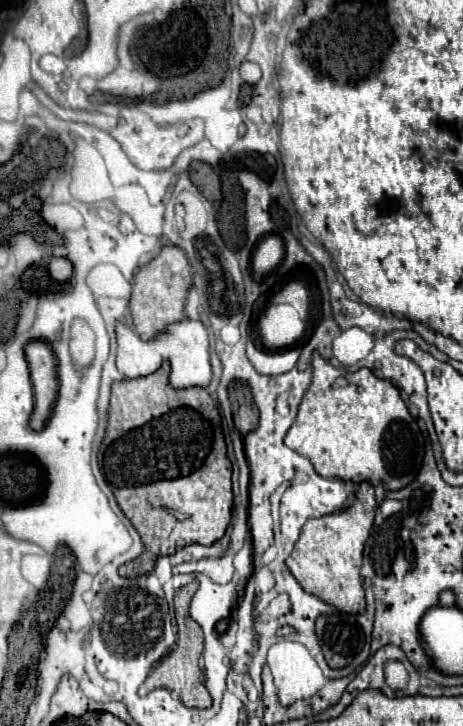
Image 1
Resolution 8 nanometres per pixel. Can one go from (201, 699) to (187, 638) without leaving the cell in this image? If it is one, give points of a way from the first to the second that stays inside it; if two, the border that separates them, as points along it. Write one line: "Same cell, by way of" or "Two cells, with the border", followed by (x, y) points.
Same cell, by way of (189, 669)

